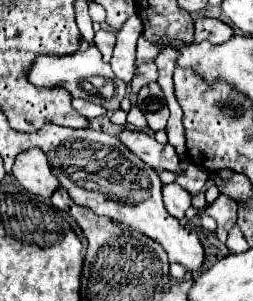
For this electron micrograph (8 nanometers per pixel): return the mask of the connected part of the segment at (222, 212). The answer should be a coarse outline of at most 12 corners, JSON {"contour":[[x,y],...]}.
{"contour":[[219,196],[207,206],[205,214],[217,222],[217,236],[227,240],[227,232],[235,226],[237,202]]}

